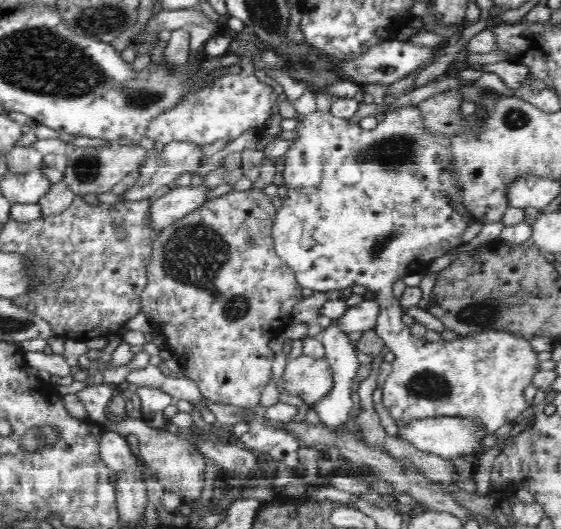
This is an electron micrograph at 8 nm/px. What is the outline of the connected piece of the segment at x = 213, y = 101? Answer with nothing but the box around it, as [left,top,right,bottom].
[146,71,277,145]

